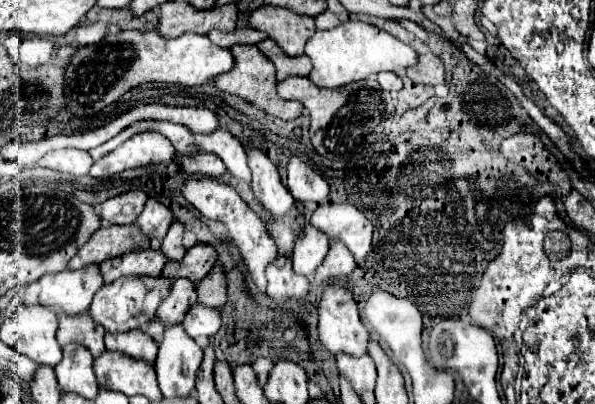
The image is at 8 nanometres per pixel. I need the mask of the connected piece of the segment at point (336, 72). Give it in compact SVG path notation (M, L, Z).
M348 20L332 30L316 30L314 36L306 42L306 56L314 64L308 78L322 88L338 88L376 76L384 70L396 72L418 64L418 54L408 44L390 36L386 30L360 20Z

